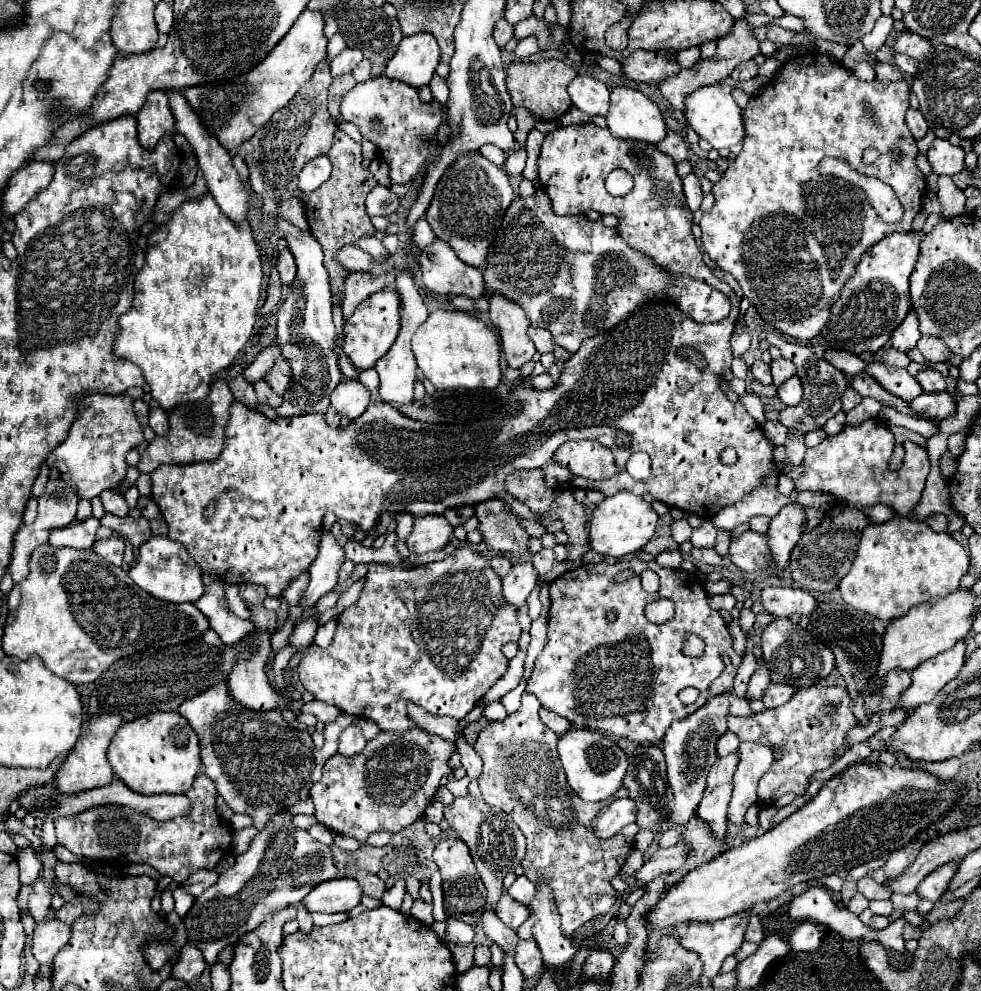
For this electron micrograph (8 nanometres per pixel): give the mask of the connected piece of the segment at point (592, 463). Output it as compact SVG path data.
M595 440L567 442L554 454L554 460L569 466L573 474L591 480L605 480L617 474L611 450Z

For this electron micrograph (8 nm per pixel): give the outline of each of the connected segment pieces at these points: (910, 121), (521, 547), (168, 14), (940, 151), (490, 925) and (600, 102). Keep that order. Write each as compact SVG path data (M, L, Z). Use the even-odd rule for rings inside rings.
M909 108L905 120L907 120L907 126L909 126L909 130L911 130L911 134L913 134L915 140L919 140L919 138L923 138L923 136L927 134L929 128L927 128L927 122L925 122L925 118L921 116L919 110Z
M497 498L491 502L481 502L475 506L475 516L479 518L479 530L483 532L489 548L505 554L517 554L515 558L527 558L529 534L519 526L511 508Z
M161 1L159 2L159 4L156 5L154 15L157 29L159 28L158 32L163 34L169 34L165 32L171 32L171 28L173 28L173 8L165 1Z
M935 138L933 144L929 146L929 154L927 154L933 172L935 174L947 174L953 176L957 172L961 172L965 168L965 150L961 146L951 144L945 138Z
M483 908L481 922L483 922L483 930L485 930L485 934L487 934L495 944L499 944L499 946L501 946L505 952L509 952L509 954L515 952L517 934L515 934L513 930L509 930L509 928L495 916L493 910Z
M577 76L571 84L569 84L569 96L573 100L573 104L587 112L589 116L601 114L605 116L609 110L609 90L607 86L591 76Z

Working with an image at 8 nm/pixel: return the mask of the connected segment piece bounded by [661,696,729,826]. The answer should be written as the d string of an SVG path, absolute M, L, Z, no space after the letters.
M725 696L709 698L695 714L683 718L681 722L673 722L661 740L661 750L667 762L667 782L673 792L673 802L669 804L667 820L673 826L685 826L693 816L699 800L703 798L705 778L711 764L717 760L715 744L721 734L727 732L727 714L729 714L729 700Z

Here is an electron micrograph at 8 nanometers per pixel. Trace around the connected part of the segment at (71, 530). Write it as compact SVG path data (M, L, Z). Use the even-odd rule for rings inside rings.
M87 518L83 522L73 522L65 528L57 528L51 532L49 536L49 544L59 548L59 546L69 546L69 548L91 548L95 542L95 532L99 528L99 520L97 518Z

